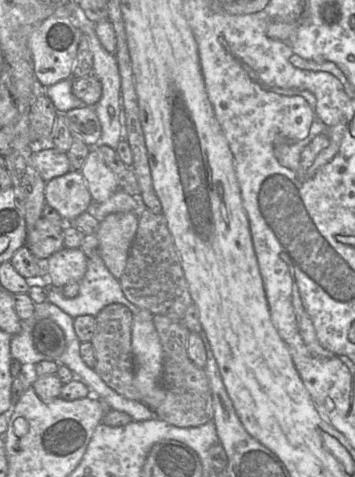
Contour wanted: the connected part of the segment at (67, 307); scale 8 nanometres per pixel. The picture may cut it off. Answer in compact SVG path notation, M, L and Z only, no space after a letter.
M100 255L88 259L86 273L79 285L79 293L74 298L67 298L61 289L49 286L46 290L47 301L73 319L82 315L96 317L102 308L113 303L125 305L133 315L140 311L126 299L119 280L110 273Z

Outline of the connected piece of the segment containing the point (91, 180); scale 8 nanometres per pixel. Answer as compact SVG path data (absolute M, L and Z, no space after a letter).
M91 148L80 173L93 203L105 202L119 189L114 173L106 166L97 148Z

